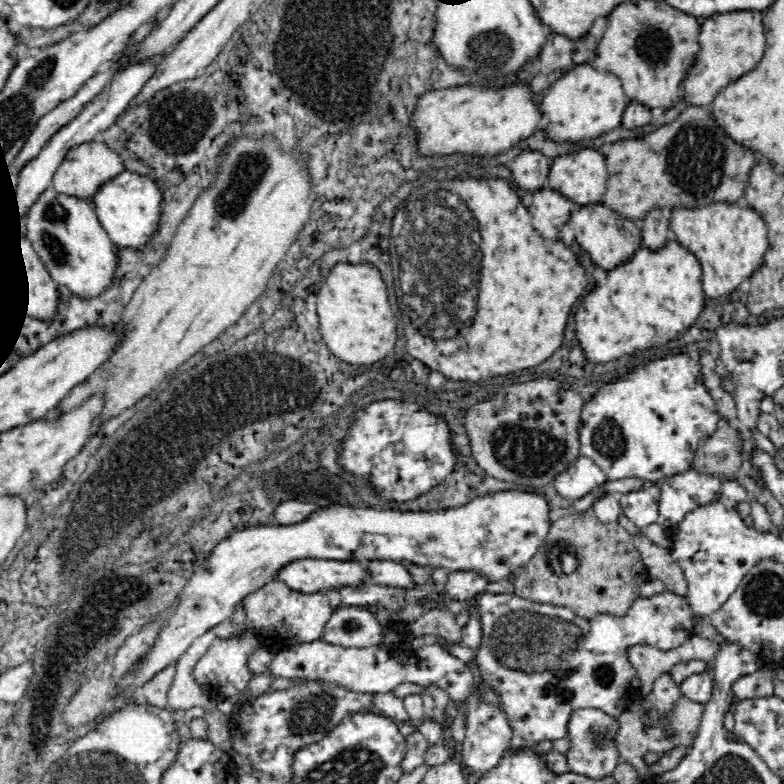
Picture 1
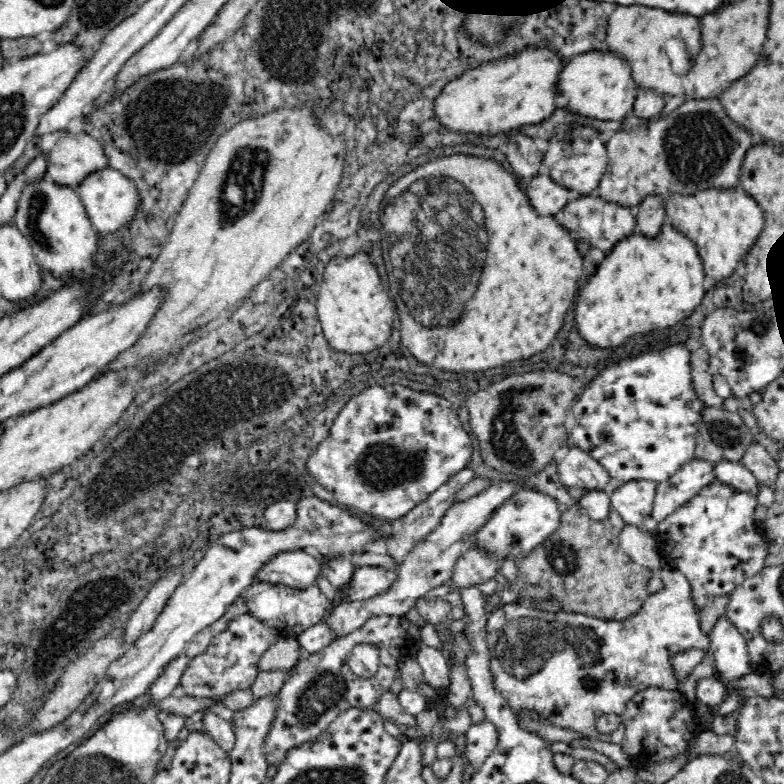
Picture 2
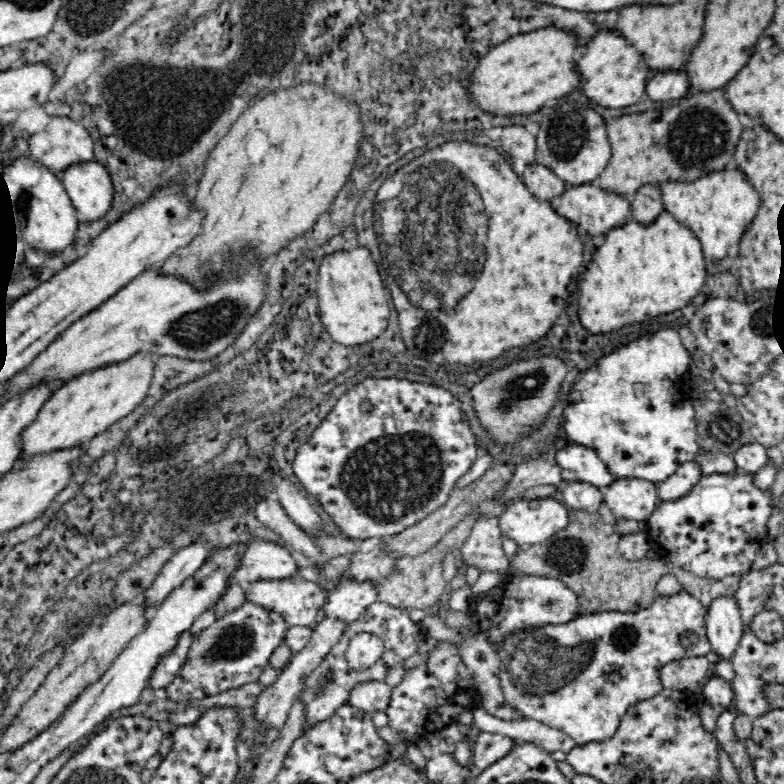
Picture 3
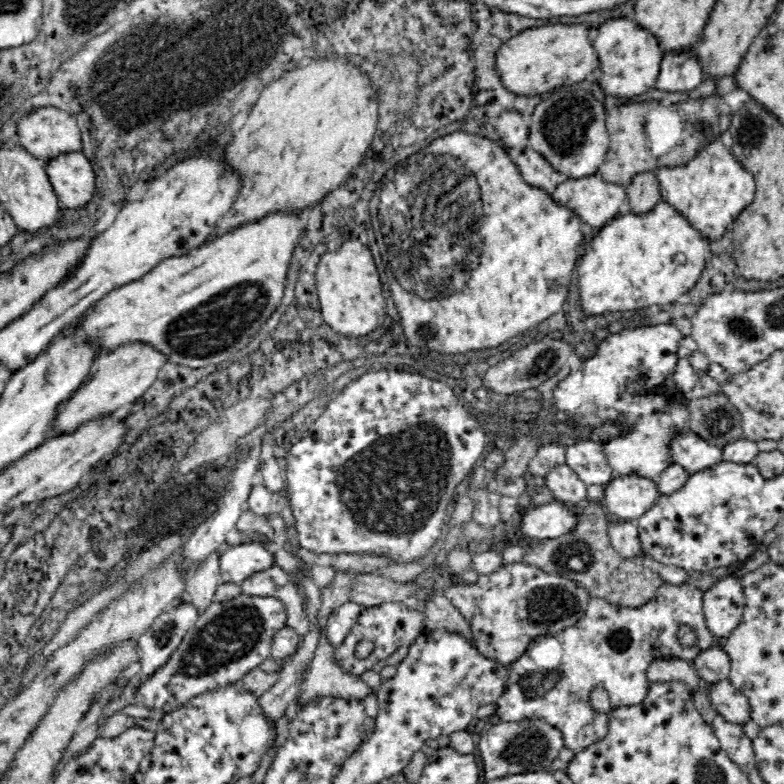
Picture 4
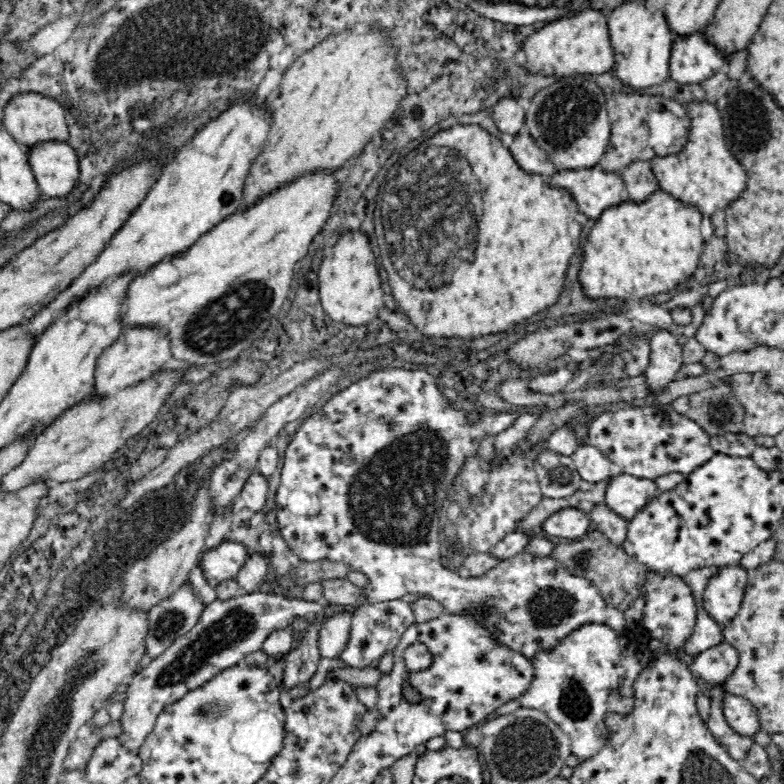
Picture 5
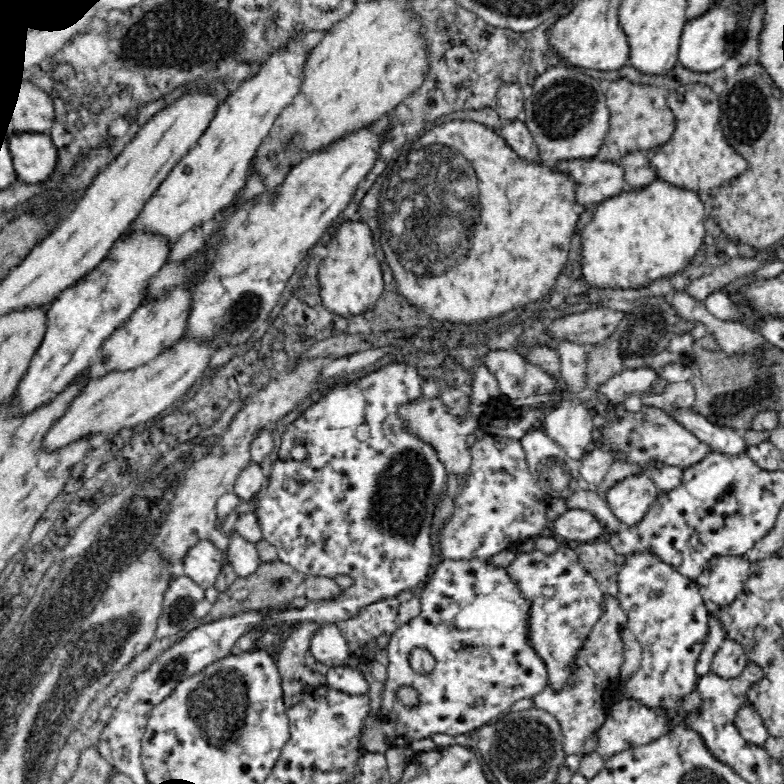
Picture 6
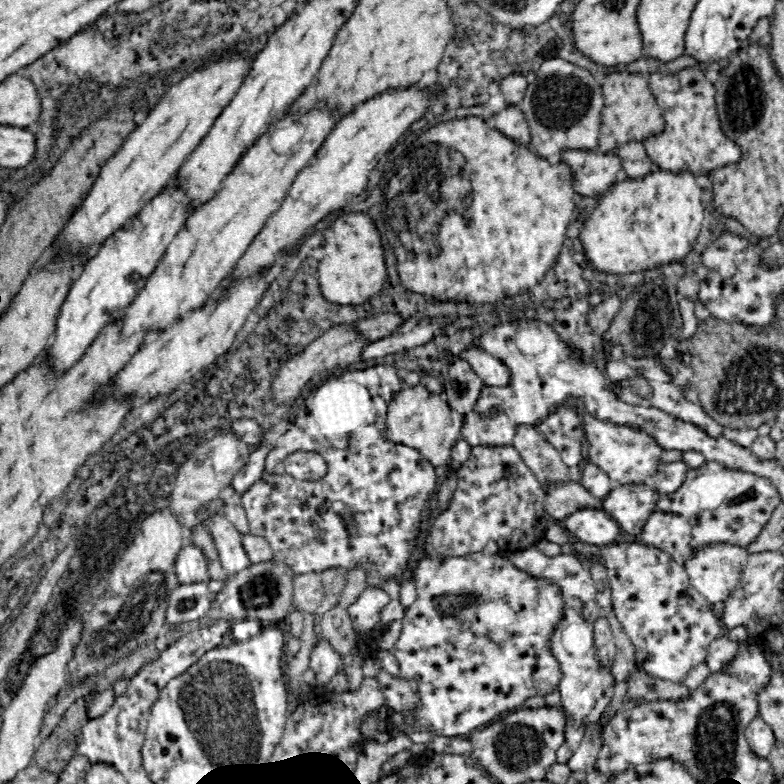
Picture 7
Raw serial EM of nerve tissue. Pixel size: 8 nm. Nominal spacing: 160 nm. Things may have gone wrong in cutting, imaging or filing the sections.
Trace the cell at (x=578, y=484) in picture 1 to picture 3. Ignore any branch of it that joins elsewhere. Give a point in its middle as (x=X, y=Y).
(x=577, y=462)

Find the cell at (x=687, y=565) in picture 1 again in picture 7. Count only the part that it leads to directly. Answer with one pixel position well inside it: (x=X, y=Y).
(x=715, y=505)

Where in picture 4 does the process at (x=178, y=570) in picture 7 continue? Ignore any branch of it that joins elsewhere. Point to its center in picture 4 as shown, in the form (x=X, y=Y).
(x=238, y=562)

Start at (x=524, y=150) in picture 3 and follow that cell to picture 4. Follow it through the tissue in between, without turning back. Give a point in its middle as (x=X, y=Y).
(x=510, y=127)

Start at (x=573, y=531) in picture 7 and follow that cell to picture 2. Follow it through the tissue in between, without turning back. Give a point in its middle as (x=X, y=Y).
(x=529, y=519)

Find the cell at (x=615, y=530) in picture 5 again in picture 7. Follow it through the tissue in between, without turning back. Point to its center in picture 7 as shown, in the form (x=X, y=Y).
(x=563, y=500)

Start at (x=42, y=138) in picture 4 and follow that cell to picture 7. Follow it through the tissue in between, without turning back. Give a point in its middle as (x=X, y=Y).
(x=15, y=103)

